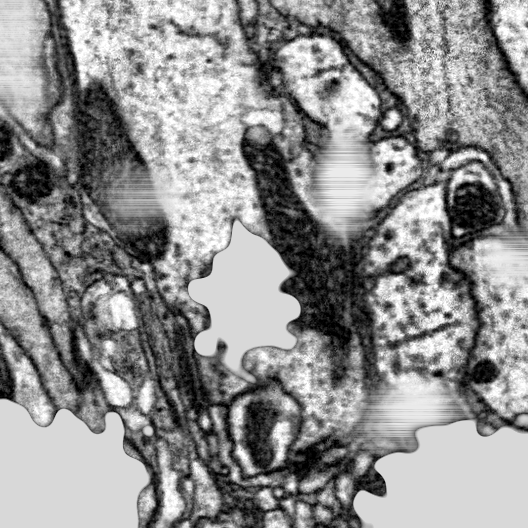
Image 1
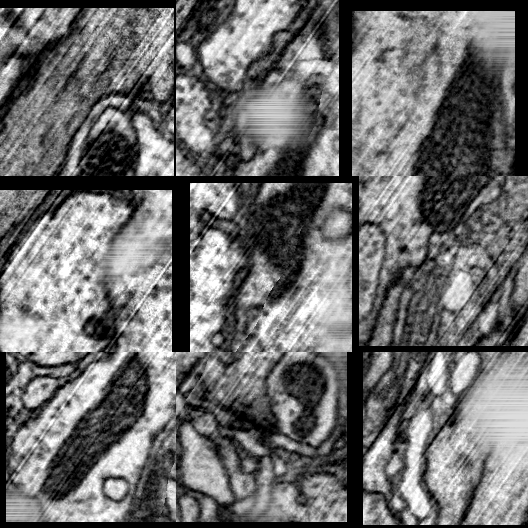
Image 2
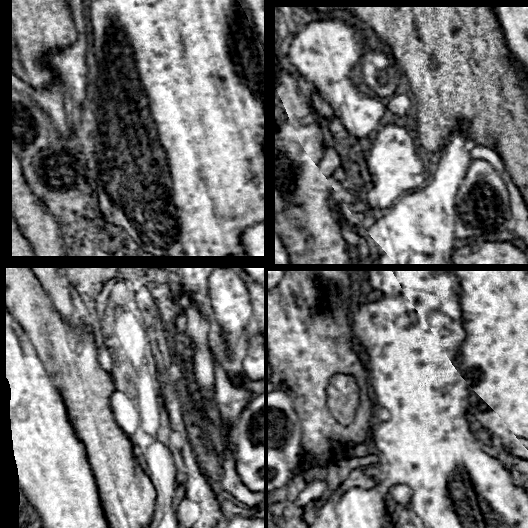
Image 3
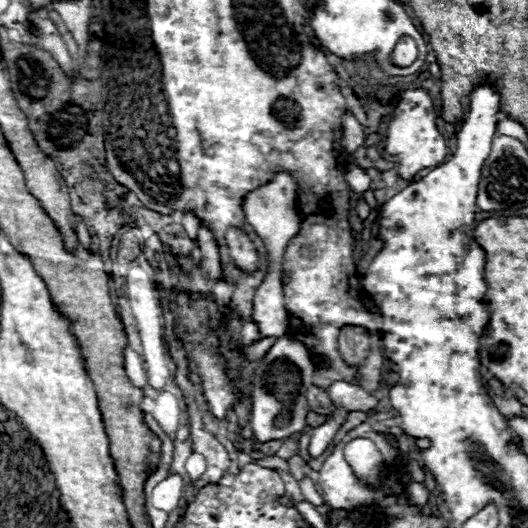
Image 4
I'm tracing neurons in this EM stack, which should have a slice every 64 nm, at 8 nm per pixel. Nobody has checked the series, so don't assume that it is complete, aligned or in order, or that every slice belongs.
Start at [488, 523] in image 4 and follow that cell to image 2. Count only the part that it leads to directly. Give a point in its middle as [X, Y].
[115, 489]

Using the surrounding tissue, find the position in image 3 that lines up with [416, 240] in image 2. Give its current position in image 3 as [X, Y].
[176, 281]

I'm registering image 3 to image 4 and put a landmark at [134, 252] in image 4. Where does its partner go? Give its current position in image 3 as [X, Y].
[124, 302]

